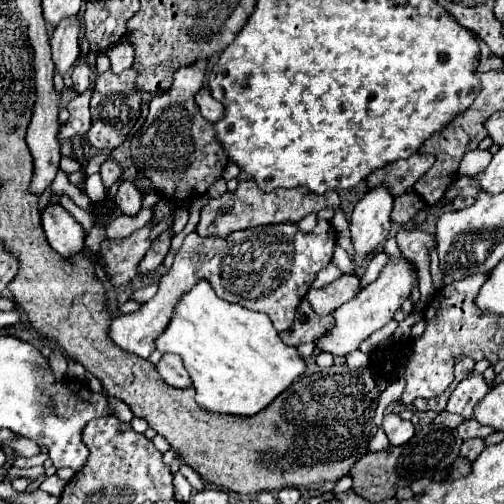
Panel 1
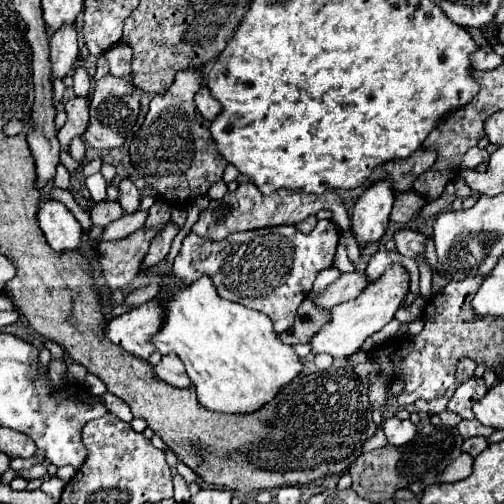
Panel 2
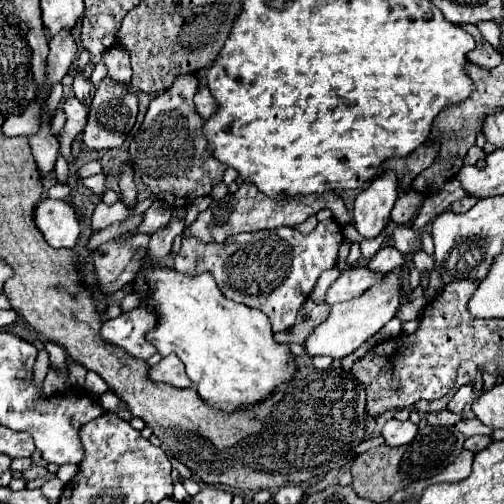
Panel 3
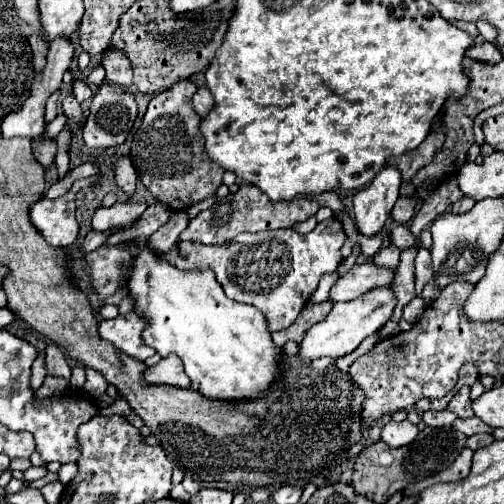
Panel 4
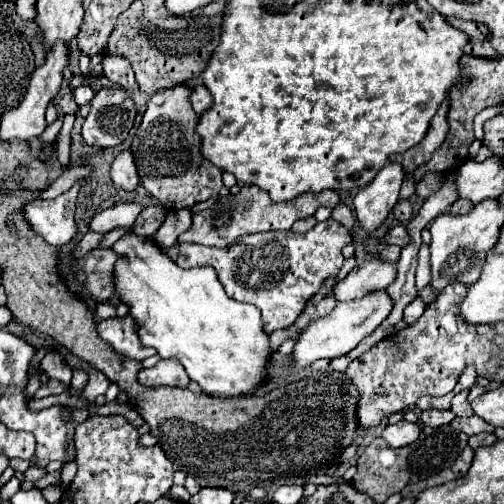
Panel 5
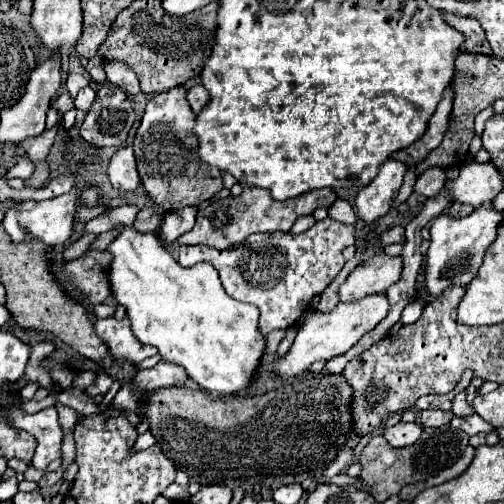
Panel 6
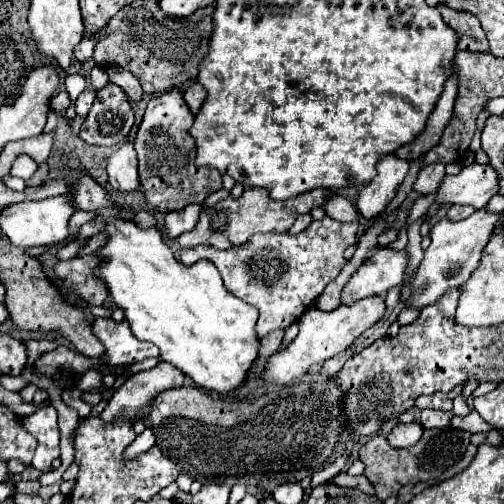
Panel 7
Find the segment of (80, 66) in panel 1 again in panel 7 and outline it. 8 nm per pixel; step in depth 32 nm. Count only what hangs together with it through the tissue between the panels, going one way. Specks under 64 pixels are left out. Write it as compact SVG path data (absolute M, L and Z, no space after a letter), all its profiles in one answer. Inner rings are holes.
M84 90L80 96L78 96L78 100L74 102L74 108L76 108L76 116L78 118L86 118L86 114L88 114L88 110L90 110L90 106L92 106L92 102L94 102L94 92L92 90Z

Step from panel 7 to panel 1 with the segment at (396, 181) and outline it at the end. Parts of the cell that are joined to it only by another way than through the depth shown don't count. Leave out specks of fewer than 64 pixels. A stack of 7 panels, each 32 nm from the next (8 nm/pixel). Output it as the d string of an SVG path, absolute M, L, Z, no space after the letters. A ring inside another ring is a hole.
M384 184L380 188L370 188L362 200L354 206L350 218L352 244L356 248L354 264L360 266L364 258L376 250L390 230L390 212L392 212L392 194Z

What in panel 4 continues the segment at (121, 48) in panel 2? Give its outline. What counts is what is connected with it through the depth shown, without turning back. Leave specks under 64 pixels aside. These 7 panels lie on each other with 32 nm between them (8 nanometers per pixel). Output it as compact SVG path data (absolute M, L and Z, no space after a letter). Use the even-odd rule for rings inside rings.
M106 50L102 56L102 66L106 71L106 80L122 86L124 90L134 92L134 82L132 82L132 68L130 68L130 60L126 56L122 56L122 52L116 50Z

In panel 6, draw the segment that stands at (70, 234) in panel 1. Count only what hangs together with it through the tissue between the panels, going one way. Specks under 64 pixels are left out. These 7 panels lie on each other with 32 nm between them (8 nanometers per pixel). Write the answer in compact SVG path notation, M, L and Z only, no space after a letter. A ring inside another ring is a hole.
M72 188L68 194L50 198L50 200L42 200L42 202L20 202L18 206L12 206L6 214L4 214L4 230L8 232L8 236L18 244L18 242L34 242L40 240L48 246L58 246L64 244L70 234L72 234L72 218L76 212L76 188Z

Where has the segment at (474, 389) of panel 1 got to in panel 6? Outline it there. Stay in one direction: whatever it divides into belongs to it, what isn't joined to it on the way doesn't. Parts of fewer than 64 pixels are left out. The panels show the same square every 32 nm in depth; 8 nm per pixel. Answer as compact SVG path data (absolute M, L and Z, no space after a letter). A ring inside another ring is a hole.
M460 392L460 394L452 400L452 404L454 404L452 412L454 412L456 416L468 416L468 414L472 414L472 408L468 406L468 402L466 402L466 394L464 394L464 392Z

